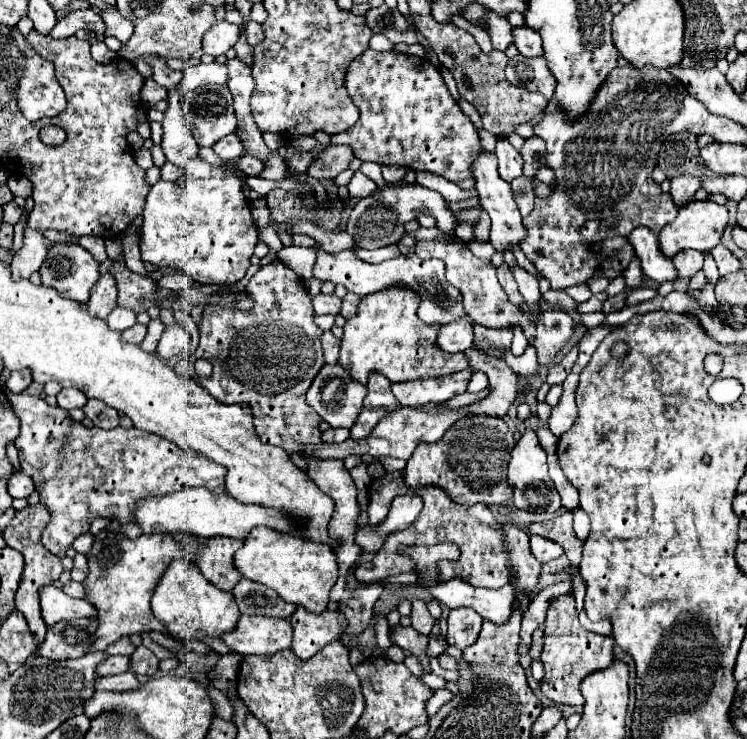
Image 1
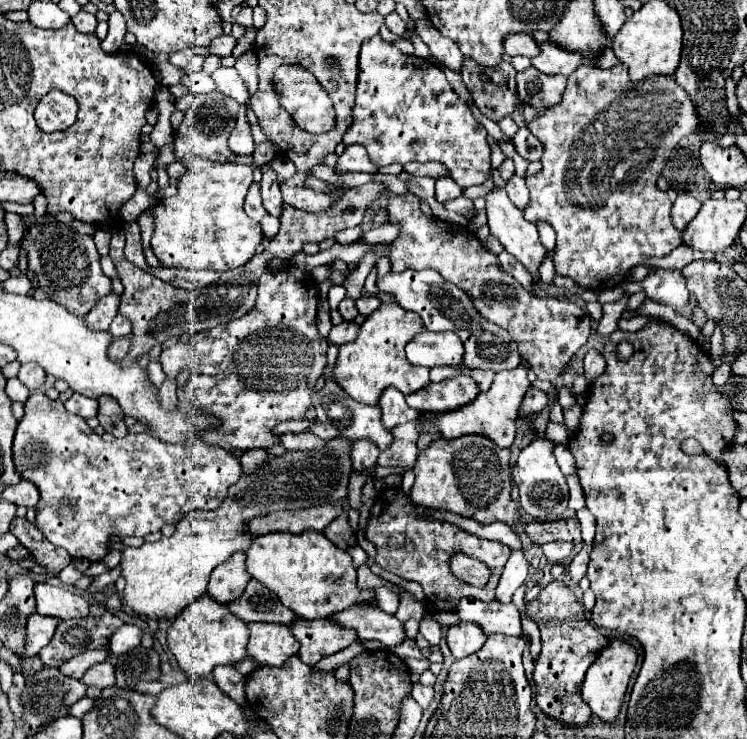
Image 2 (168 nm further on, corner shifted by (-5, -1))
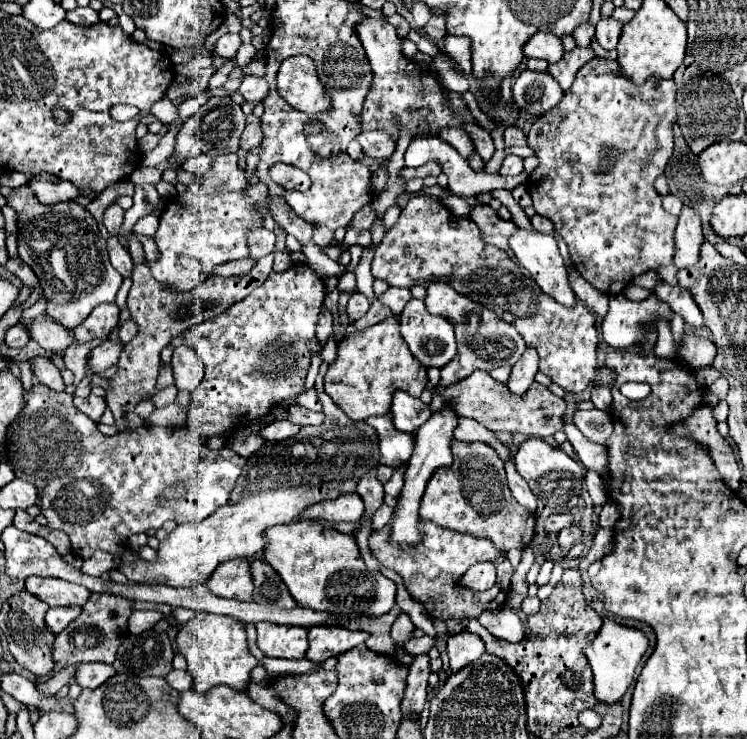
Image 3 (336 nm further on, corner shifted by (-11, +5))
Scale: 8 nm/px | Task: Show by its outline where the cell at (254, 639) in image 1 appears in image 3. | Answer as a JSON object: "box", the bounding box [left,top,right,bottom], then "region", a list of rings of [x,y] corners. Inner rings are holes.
{"box":[257,622,307,660],"region":[[[259,622],[257,646],[265,656],[301,660],[307,652],[307,628],[303,626],[281,626],[271,622]]]}

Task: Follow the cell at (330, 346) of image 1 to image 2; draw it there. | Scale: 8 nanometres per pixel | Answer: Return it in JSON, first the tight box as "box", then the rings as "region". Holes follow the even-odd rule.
{"box":[329,322,359,346],"region":[[[343,322],[341,326],[333,326],[329,332],[329,342],[335,346],[343,346],[347,342],[351,342],[353,338],[357,338],[359,326],[351,324],[351,322]]]}

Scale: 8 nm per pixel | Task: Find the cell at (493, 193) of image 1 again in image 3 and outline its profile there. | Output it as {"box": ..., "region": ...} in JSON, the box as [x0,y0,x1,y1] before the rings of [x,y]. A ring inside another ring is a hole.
{"box":[509,230,577,304],"region":[[[517,230],[517,234],[511,236],[509,240],[509,246],[511,250],[515,252],[519,264],[523,268],[529,270],[531,278],[537,282],[537,286],[547,294],[551,296],[553,300],[557,300],[559,304],[575,304],[577,298],[569,286],[569,280],[567,280],[567,270],[565,270],[565,264],[563,264],[563,258],[559,254],[559,248],[557,248],[557,242],[553,236],[547,236],[547,234],[533,234],[533,232],[527,232],[527,230]]]}

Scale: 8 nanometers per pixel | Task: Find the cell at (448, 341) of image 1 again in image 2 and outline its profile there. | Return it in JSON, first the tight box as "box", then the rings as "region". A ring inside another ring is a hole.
{"box":[407,332,465,366],"region":[[[421,332],[419,336],[415,336],[409,344],[407,344],[407,358],[411,364],[419,364],[419,366],[453,366],[453,364],[461,364],[463,352],[465,348],[461,346],[461,338],[457,338],[457,334],[453,332]]]}

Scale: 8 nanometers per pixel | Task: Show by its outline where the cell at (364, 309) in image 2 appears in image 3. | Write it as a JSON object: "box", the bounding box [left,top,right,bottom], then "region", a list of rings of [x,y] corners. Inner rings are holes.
{"box":[379,288,411,314],"region":[[[389,288],[379,300],[387,308],[391,308],[395,314],[399,314],[399,312],[403,312],[407,300],[411,300],[411,290],[409,288]]]}

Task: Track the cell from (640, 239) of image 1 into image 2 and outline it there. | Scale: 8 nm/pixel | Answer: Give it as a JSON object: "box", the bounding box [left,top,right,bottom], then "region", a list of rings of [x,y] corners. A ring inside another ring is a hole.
{"box":[624,268,689,310],"region":[[[655,268],[643,282],[624,281],[627,294],[635,294],[639,290],[645,290],[651,300],[669,304],[675,310],[681,310],[689,302],[689,290],[685,288],[685,278],[681,278],[679,270]]]}

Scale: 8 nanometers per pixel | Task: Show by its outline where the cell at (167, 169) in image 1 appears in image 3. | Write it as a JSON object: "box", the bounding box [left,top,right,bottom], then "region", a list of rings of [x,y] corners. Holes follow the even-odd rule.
{"box":[181,156,213,176],"region":[[[209,156],[189,158],[189,160],[185,160],[185,162],[183,162],[183,166],[181,166],[181,168],[189,170],[189,172],[193,172],[193,174],[197,174],[197,176],[205,176],[205,174],[209,172],[209,168],[211,168],[211,160],[213,160],[213,158],[209,158]]]}

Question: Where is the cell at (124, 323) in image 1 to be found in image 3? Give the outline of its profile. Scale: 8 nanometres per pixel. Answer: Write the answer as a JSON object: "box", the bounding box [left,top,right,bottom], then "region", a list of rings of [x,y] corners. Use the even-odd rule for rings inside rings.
{"box":[119,318,137,344],"region":[[[129,318],[129,320],[125,320],[125,324],[123,324],[121,330],[119,330],[119,338],[121,338],[123,344],[127,344],[127,342],[131,342],[135,336],[137,336],[137,326],[135,326],[135,322]]]}

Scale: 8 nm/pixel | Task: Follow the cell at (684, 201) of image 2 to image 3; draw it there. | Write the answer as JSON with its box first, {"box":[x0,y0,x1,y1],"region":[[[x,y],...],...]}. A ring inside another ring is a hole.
{"box":[673,206,705,270],"region":[[[683,206],[683,212],[679,216],[677,232],[675,232],[675,260],[673,264],[683,270],[689,266],[695,266],[699,260],[699,248],[705,242],[703,232],[701,232],[701,220],[699,214]]]}

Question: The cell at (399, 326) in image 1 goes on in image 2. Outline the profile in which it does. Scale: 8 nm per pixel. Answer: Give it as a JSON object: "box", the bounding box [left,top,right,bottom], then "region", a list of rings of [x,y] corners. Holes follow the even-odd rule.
{"box":[335,302,429,404],"region":[[[395,302],[379,306],[379,310],[367,316],[361,324],[359,338],[339,348],[335,380],[353,400],[365,404],[377,404],[381,392],[387,386],[395,386],[403,394],[425,388],[429,384],[429,370],[425,370],[425,366],[413,366],[405,358],[405,342],[409,342],[409,338],[413,338],[413,334],[419,334],[421,330],[425,328],[417,314],[397,306]]]}

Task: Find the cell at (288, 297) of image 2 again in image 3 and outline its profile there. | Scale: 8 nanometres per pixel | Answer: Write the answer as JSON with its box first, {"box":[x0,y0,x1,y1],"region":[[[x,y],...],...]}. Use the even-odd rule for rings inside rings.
{"box":[183,264,323,436],"region":[[[295,264],[287,272],[271,272],[263,286],[259,286],[239,304],[233,304],[227,312],[223,312],[223,316],[203,320],[201,324],[187,328],[183,342],[189,344],[205,364],[205,378],[191,398],[189,428],[197,428],[205,436],[223,434],[241,426],[243,422],[253,422],[267,416],[281,400],[301,394],[311,358],[317,352],[315,326],[323,300],[323,280],[307,264]]]}

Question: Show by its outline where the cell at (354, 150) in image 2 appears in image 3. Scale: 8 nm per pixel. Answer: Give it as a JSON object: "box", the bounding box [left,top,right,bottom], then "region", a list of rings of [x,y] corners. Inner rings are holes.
{"box":[357,132,395,158],"region":[[[361,132],[357,142],[363,146],[363,152],[369,158],[391,158],[395,152],[395,144],[391,144],[387,132]]]}

